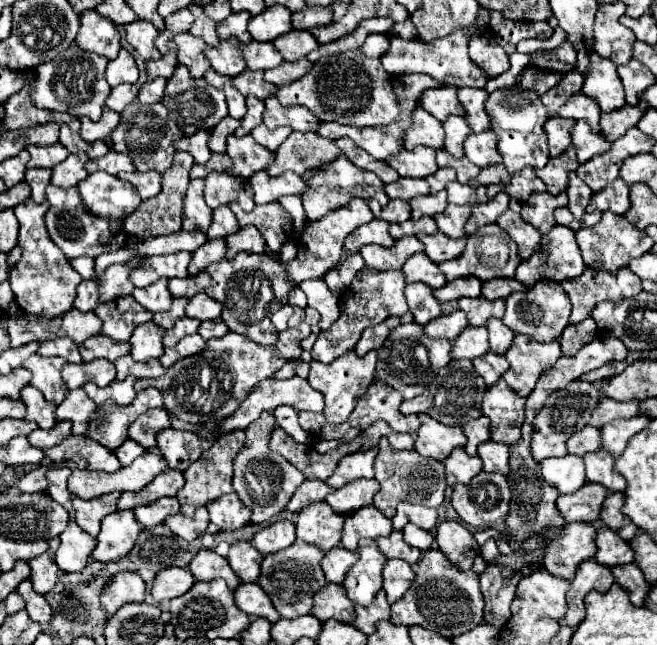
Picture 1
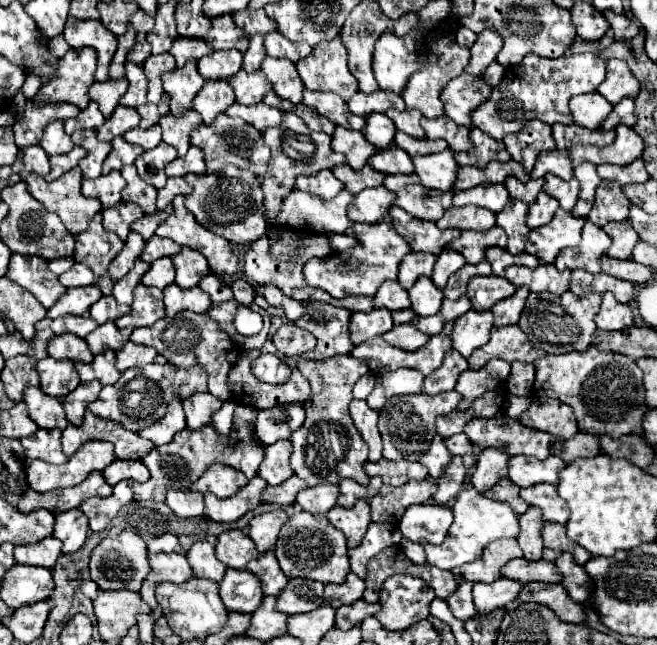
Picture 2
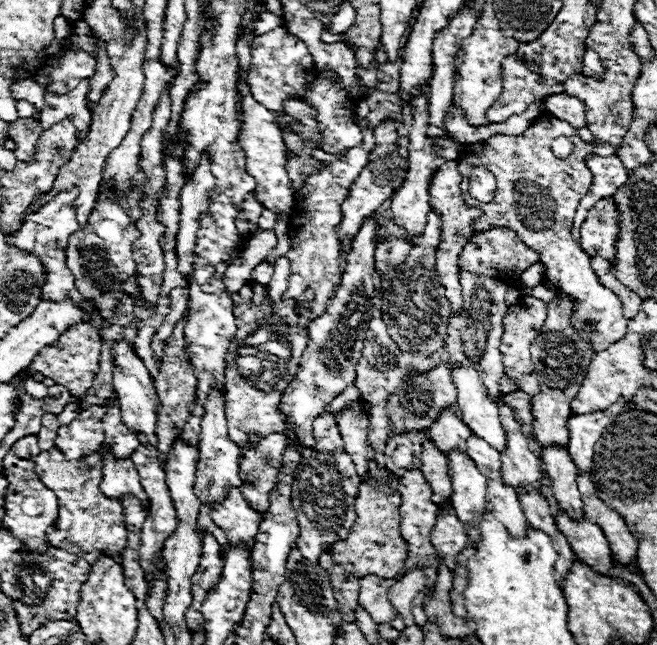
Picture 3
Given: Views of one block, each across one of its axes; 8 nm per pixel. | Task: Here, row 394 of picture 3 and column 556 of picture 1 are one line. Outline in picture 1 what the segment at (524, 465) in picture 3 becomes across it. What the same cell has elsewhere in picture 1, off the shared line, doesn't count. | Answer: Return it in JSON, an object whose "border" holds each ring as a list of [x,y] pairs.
{"border":[[[586,482],[574,494],[558,496],[556,504],[566,522],[594,522],[600,516],[600,506],[606,496],[606,488],[602,488],[600,484]]]}

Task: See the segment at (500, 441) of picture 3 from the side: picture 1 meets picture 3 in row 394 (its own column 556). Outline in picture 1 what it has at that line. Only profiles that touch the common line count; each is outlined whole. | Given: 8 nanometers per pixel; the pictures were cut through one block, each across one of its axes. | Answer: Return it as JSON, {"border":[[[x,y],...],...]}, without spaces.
{"border":[[[566,454],[562,458],[546,458],[540,462],[542,478],[552,484],[560,494],[572,494],[584,486],[584,462],[580,456]]]}

